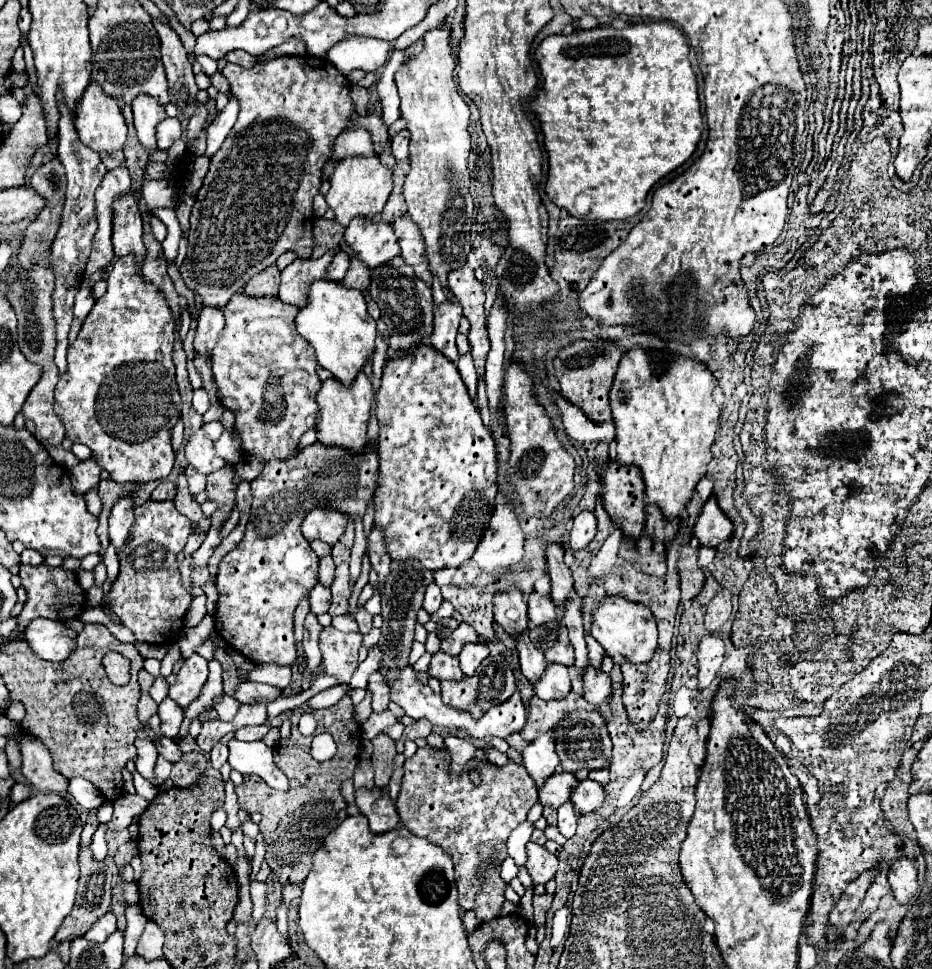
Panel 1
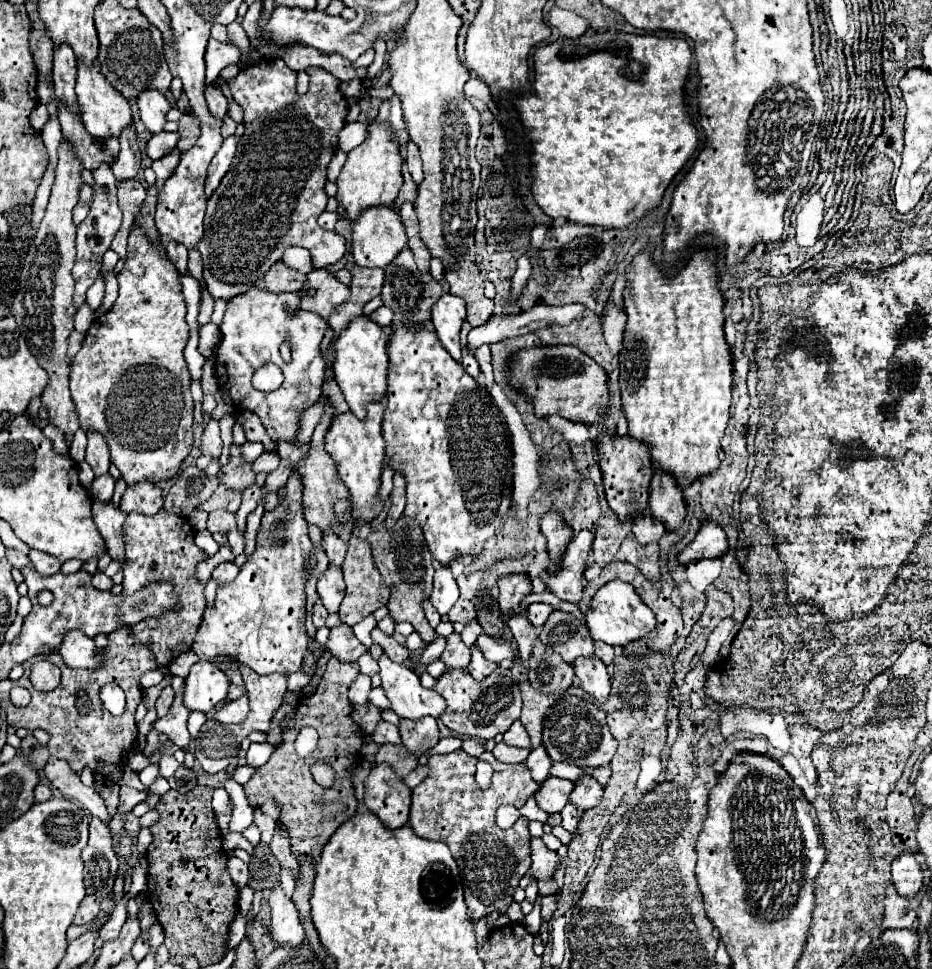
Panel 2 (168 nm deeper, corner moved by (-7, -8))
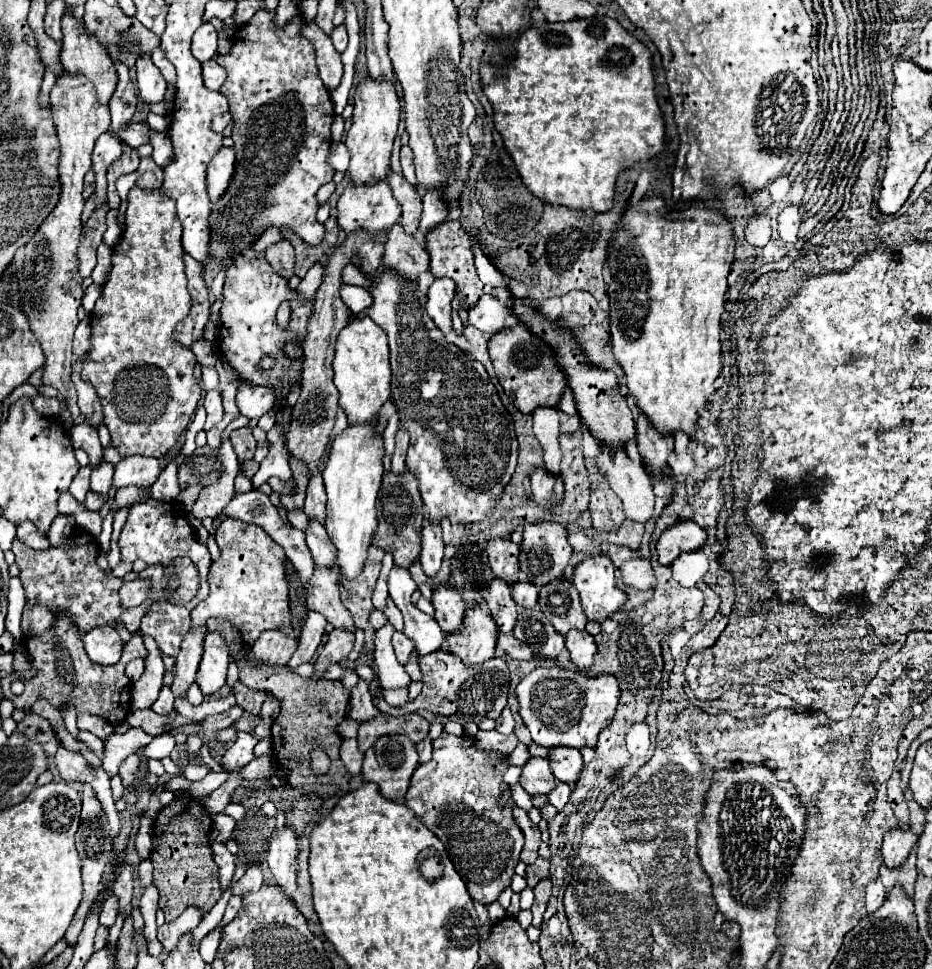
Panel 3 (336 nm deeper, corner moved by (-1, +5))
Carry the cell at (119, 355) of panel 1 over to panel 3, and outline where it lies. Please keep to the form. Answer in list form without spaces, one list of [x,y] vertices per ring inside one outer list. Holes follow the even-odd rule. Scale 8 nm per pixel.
[[[133,187],[127,199],[125,231],[113,247],[113,267],[103,285],[101,297],[95,303],[91,319],[89,351],[81,369],[81,379],[89,381],[103,407],[103,421],[111,433],[111,443],[121,457],[165,457],[189,427],[201,397],[201,387],[193,379],[195,355],[173,339],[175,325],[189,315],[191,297],[187,293],[187,277],[183,271],[181,223],[173,211],[173,201],[161,191],[141,191]]]

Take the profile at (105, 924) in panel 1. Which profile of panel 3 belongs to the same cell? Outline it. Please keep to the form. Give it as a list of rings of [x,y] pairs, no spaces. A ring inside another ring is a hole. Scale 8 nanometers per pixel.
[[[111,895],[103,907],[101,907],[101,913],[99,913],[99,923],[105,925],[105,927],[111,927],[115,923],[115,917],[117,917],[117,897]]]

